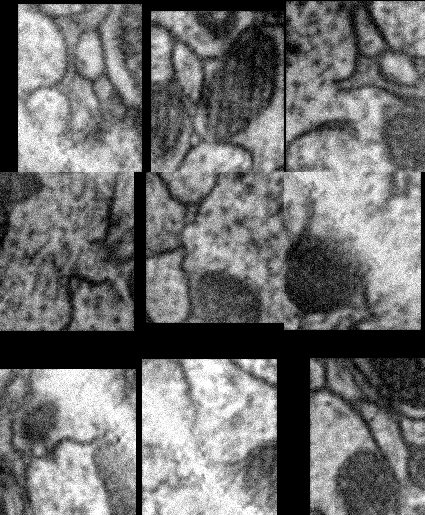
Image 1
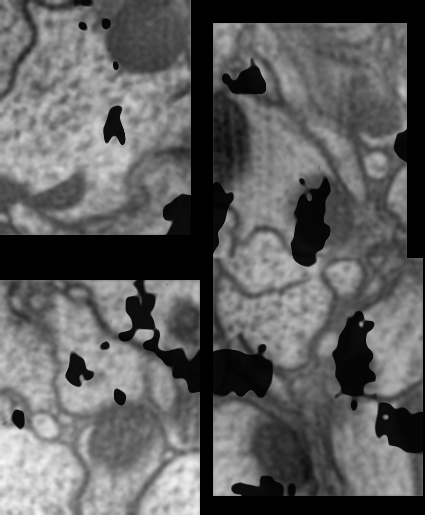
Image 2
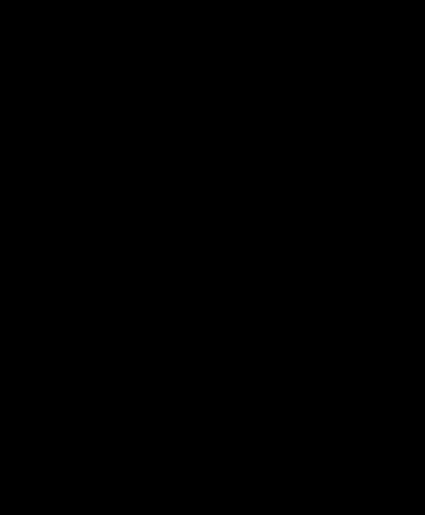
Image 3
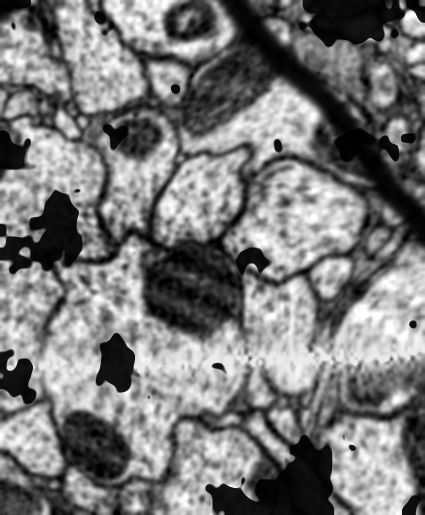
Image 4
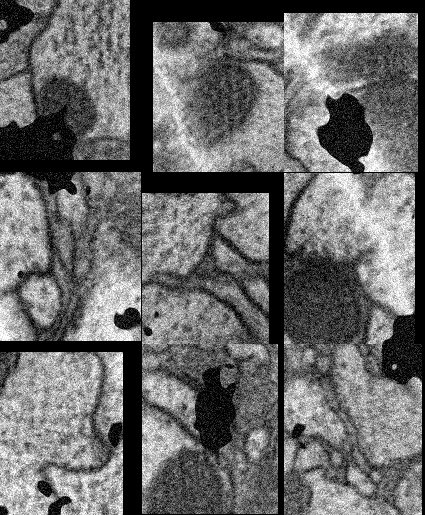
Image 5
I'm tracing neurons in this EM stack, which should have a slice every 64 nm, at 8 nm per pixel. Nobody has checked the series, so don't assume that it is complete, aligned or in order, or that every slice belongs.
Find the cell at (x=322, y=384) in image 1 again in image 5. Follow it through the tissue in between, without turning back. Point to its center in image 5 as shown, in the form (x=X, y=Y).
(x=265, y=34)

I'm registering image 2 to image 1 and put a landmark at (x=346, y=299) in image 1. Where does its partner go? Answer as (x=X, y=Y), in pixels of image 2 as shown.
(x=169, y=58)

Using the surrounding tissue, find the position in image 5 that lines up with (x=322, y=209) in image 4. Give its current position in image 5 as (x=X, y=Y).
(x=17, y=206)

